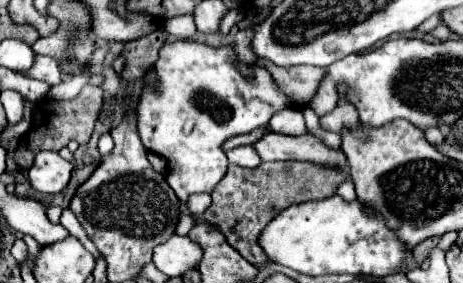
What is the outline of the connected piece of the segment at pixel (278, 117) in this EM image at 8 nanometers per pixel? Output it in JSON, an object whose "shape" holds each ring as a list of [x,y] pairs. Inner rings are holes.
{"shape":[[[285,108],[277,114],[273,114],[273,118],[269,120],[269,126],[271,126],[273,132],[289,134],[289,136],[293,136],[293,134],[301,136],[301,134],[307,132],[301,110],[293,110],[293,108]]]}

